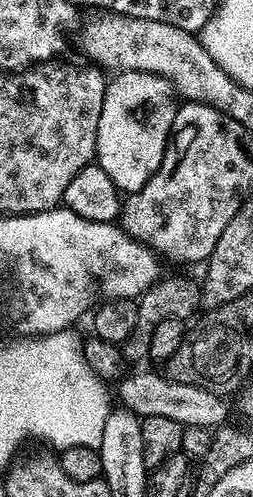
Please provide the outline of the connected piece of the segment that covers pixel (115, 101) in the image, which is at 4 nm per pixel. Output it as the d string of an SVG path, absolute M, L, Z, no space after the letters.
M125 70L108 81L101 120L97 120L95 156L105 176L124 195L137 193L157 172L173 137L180 105L175 85L159 74Z

